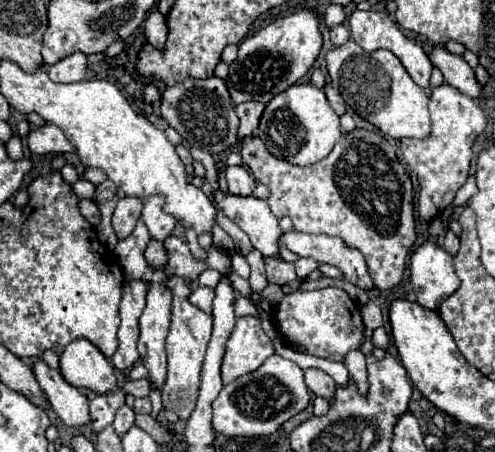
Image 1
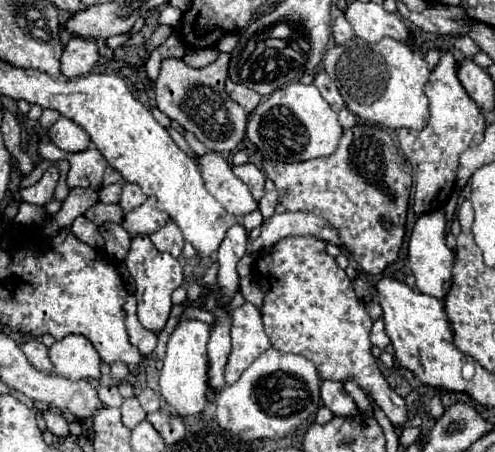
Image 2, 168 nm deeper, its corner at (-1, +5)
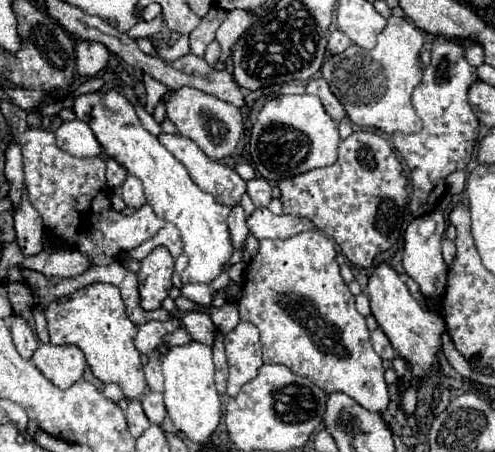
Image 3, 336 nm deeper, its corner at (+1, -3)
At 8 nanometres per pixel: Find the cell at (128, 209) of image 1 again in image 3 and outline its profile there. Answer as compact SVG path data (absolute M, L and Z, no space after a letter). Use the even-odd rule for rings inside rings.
M127 176L125 184L119 188L121 198L129 208L141 208L145 204L145 194L143 194L143 184L135 176Z

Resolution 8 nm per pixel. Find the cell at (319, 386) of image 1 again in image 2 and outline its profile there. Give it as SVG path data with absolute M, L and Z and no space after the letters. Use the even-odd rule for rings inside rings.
M325 380L321 384L321 400L337 416L357 416L359 414L355 400L343 390L341 382Z

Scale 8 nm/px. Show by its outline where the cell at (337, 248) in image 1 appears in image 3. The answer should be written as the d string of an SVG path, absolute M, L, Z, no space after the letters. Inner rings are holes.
M255 208L251 216L247 216L249 234L257 240L263 238L291 238L305 230L315 230L313 222L307 218L297 218L289 214L273 214L269 208Z

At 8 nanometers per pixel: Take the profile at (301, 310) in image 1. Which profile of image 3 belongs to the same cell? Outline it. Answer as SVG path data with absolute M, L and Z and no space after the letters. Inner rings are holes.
M319 230L301 232L285 240L261 240L255 258L249 264L249 274L243 284L241 298L237 300L239 318L257 326L263 344L265 364L283 364L293 374L313 380L327 394L345 392L357 404L371 412L383 412L389 404L383 360L375 354L365 318L355 310L355 296L339 274L335 262L335 244Z

